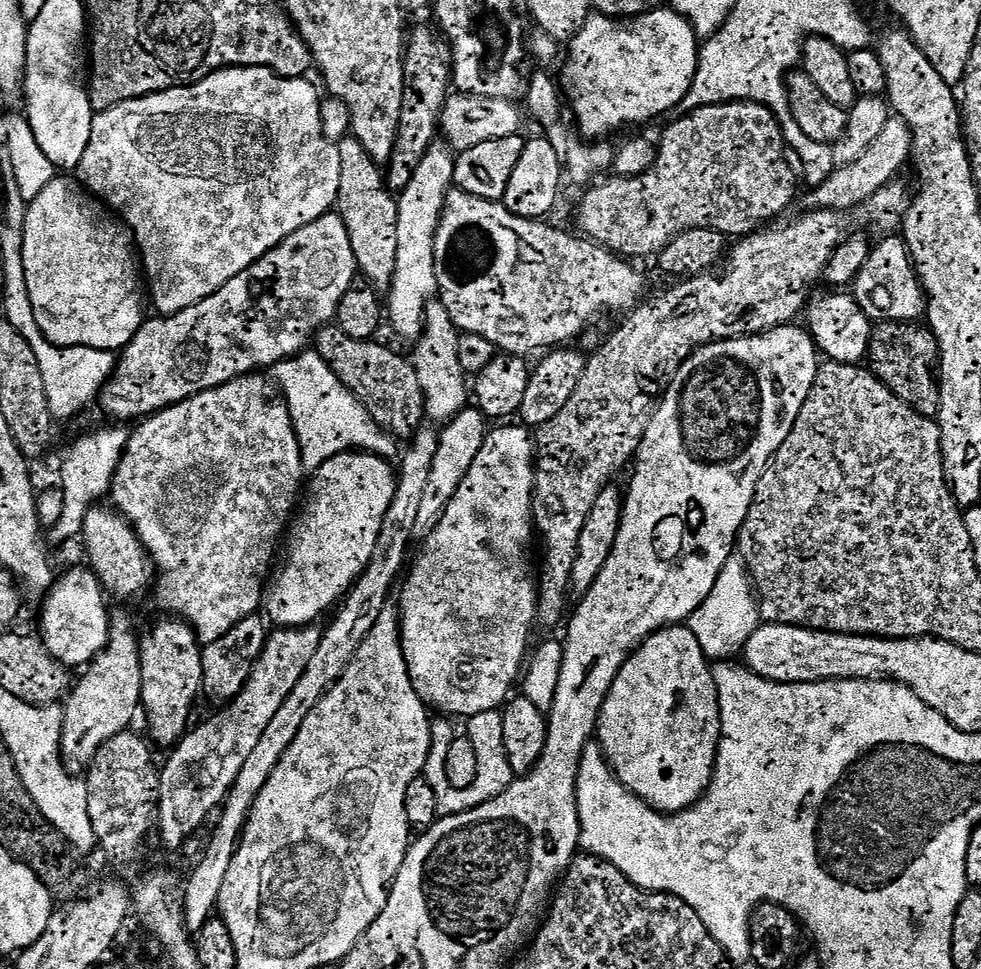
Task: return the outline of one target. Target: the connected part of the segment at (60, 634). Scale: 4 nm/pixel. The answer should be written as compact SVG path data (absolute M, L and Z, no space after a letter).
M72 568L64 577L53 583L43 597L44 613L40 616L40 628L45 650L68 670L83 669L95 660L96 655L108 644L110 615L106 593L95 572L84 568Z

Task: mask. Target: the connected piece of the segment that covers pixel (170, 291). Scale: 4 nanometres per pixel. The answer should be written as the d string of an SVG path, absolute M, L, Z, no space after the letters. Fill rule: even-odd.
M223 68L221 72L209 75L212 80L208 80L208 84L200 80L200 88L193 84L187 88L171 88L95 113L82 165L84 187L131 229L151 305L153 302L157 309L155 311L161 317L175 316L214 295L246 269L261 263L298 230L331 213L337 207L339 198L339 150L333 141L324 137L324 124L320 121L320 96L311 84L311 79L288 80L285 76L275 76L262 68ZM148 108L152 108L156 116L148 116Z

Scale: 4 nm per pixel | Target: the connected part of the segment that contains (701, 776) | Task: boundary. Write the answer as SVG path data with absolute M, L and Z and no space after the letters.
M675 626L662 629L653 634L640 648L628 657L617 677L614 678L613 685L609 688L609 694L605 698L604 705L600 708L600 716L597 718L595 739L601 740L598 745L599 751L608 762L608 767L616 775L617 780L630 792L640 792L641 796L647 796L652 803L660 808L681 808L688 804L704 788L705 781L708 780L709 765L712 760L712 747L716 743L716 729L720 727L720 711L718 710L718 692L714 686L714 678L710 667L709 657L706 655L702 644L699 642L697 633L688 626Z

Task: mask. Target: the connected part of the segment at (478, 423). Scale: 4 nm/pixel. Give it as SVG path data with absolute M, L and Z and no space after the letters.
M467 406L443 427L439 435L438 452L432 464L432 473L428 476L428 482L418 511L418 518L414 523L413 534L415 539L423 540L430 536L437 524L439 524L441 515L443 515L449 502L455 496L455 492L462 481L465 480L474 458L478 456L487 433L486 417L482 411L474 406Z

